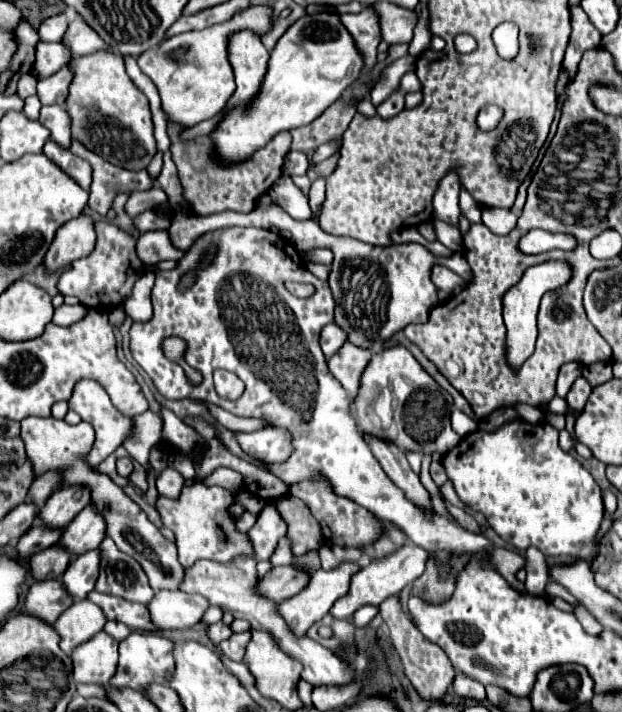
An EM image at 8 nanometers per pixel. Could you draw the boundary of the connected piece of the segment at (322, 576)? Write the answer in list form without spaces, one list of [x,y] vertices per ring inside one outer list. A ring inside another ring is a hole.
[[[347,562],[347,564],[341,564],[341,566],[337,566],[335,570],[329,570],[329,572],[327,570],[317,570],[311,576],[309,584],[297,596],[293,596],[291,600],[285,600],[277,606],[277,614],[287,622],[287,626],[291,628],[291,632],[297,638],[303,638],[307,634],[307,630],[329,612],[329,608],[335,604],[335,600],[341,598],[343,594],[347,594],[351,574],[355,574],[359,568],[361,568],[359,564],[349,564]]]

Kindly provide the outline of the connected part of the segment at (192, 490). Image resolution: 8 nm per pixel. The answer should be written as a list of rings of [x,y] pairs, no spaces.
[[[193,482],[183,488],[181,496],[171,500],[159,496],[157,510],[163,518],[163,524],[175,534],[175,544],[179,550],[179,562],[183,568],[191,566],[195,560],[207,558],[215,562],[229,562],[241,552],[249,552],[249,538],[235,530],[233,518],[227,508],[233,504],[233,494],[219,486],[205,486],[203,482]]]

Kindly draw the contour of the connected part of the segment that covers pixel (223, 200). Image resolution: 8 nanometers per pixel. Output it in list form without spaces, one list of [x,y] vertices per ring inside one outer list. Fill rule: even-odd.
[[[169,122],[169,138],[171,138],[171,154],[173,162],[177,164],[181,184],[185,188],[185,200],[191,204],[191,208],[201,214],[209,216],[215,212],[223,212],[227,208],[237,212],[251,212],[257,204],[257,200],[267,194],[267,190],[273,186],[273,182],[281,176],[285,156],[289,152],[291,134],[281,132],[277,134],[253,160],[247,160],[245,164],[237,164],[237,168],[217,168],[217,164],[209,164],[209,138],[197,138],[193,142],[183,142],[179,138],[181,126]]]

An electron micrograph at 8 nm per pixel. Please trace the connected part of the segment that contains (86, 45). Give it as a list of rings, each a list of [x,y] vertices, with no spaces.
[[[79,16],[69,24],[63,40],[65,46],[69,46],[69,50],[73,52],[73,56],[85,56],[85,54],[93,54],[101,48],[107,50],[107,44],[97,36],[97,32],[93,32]]]

